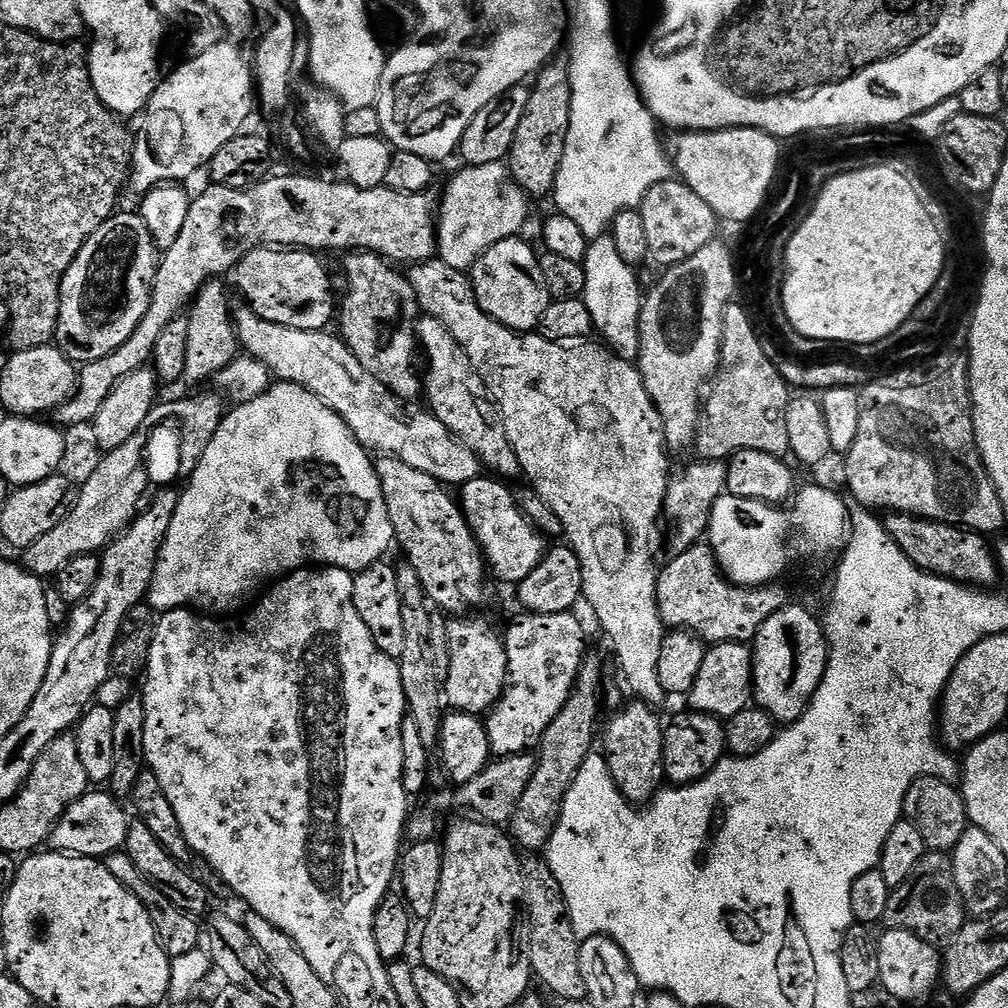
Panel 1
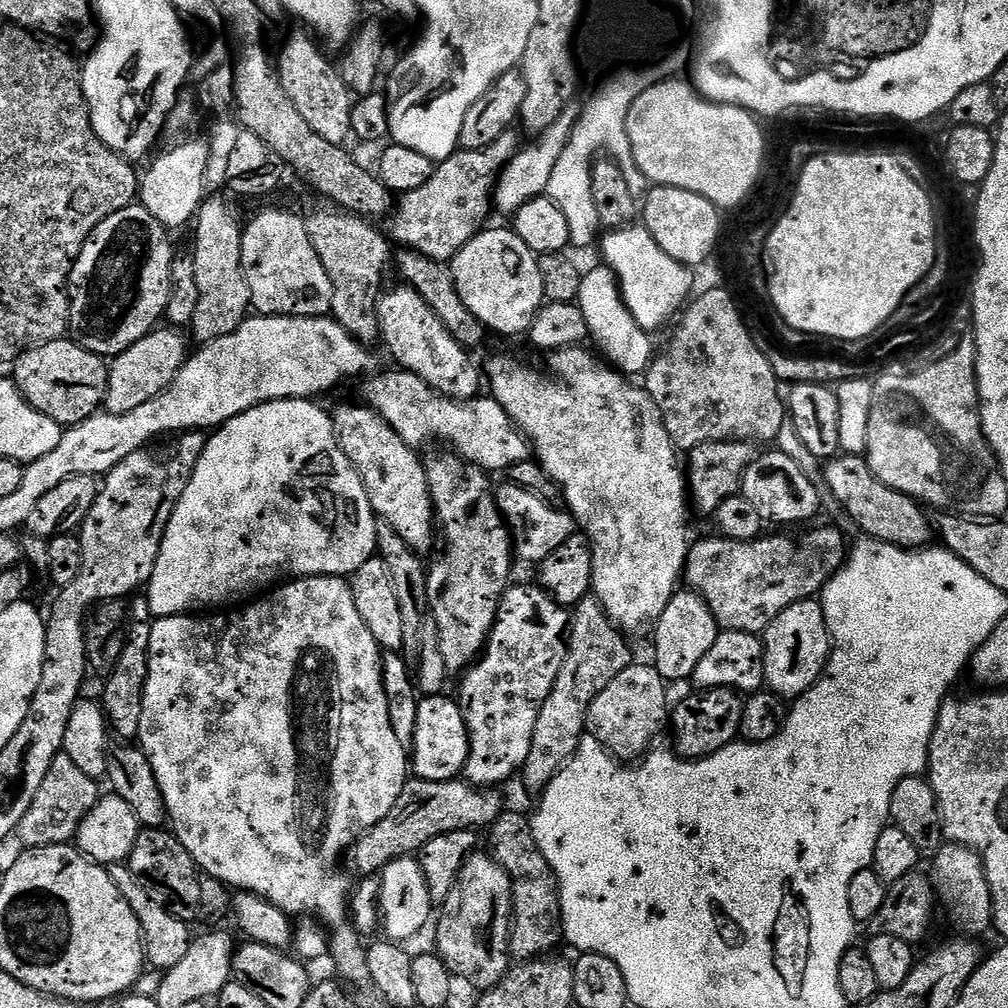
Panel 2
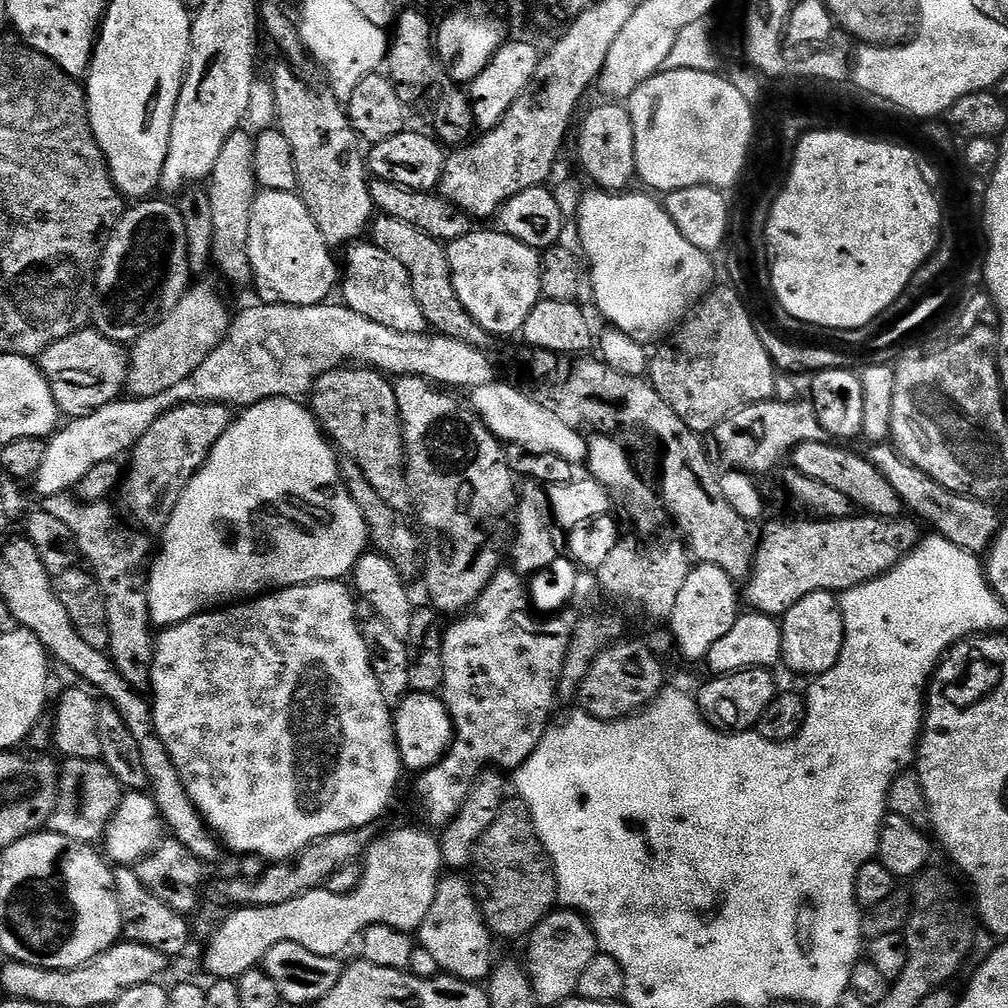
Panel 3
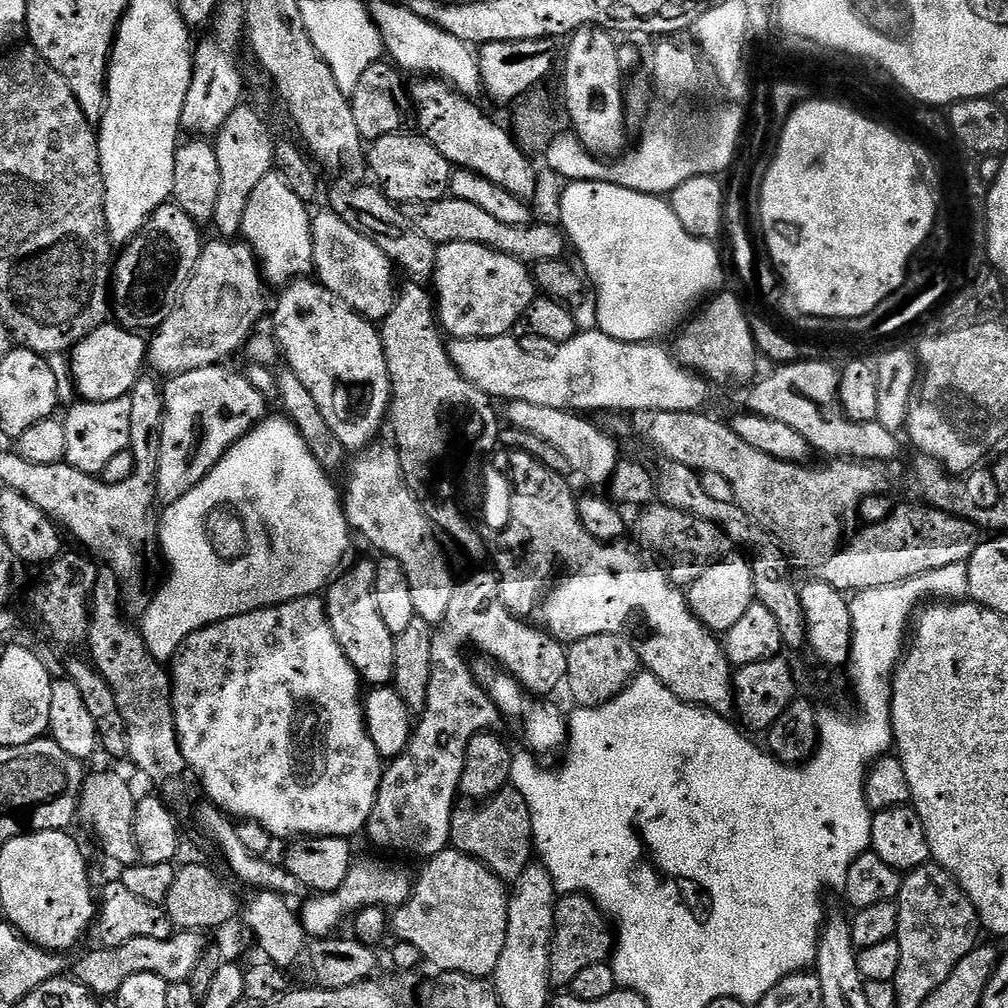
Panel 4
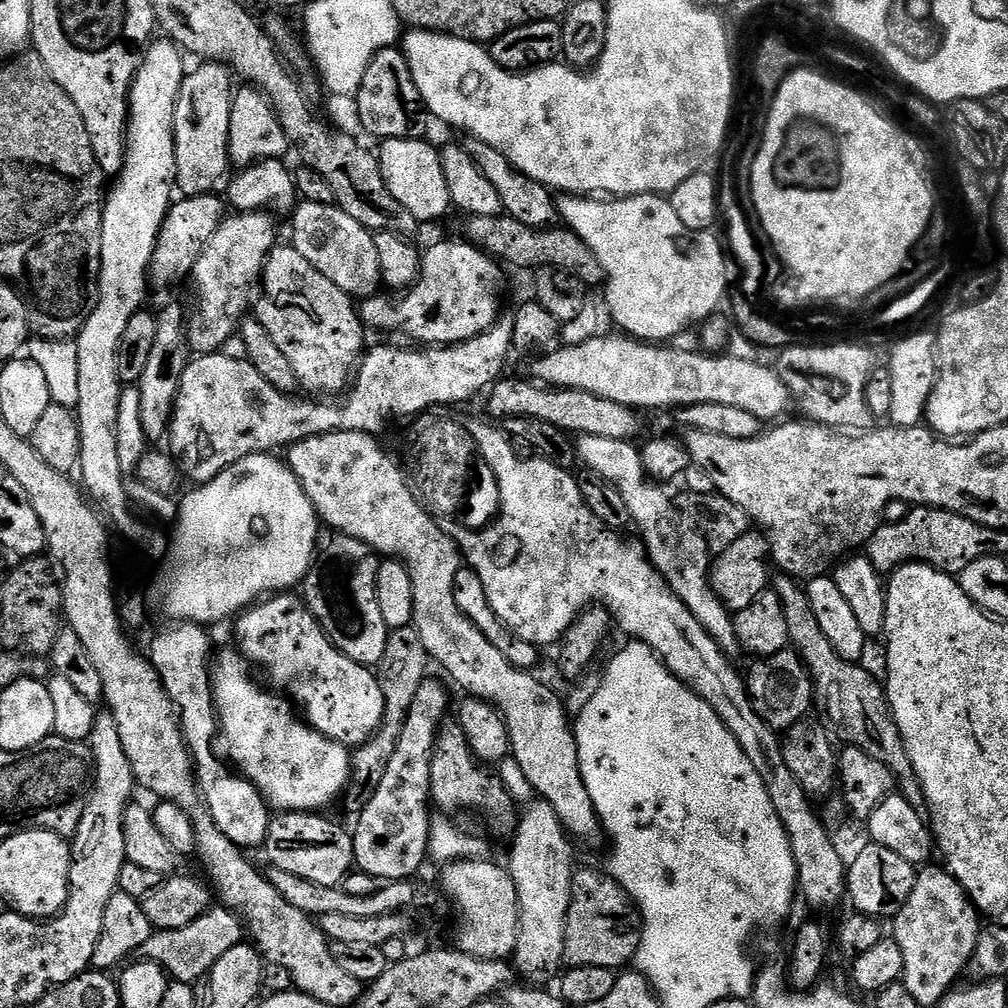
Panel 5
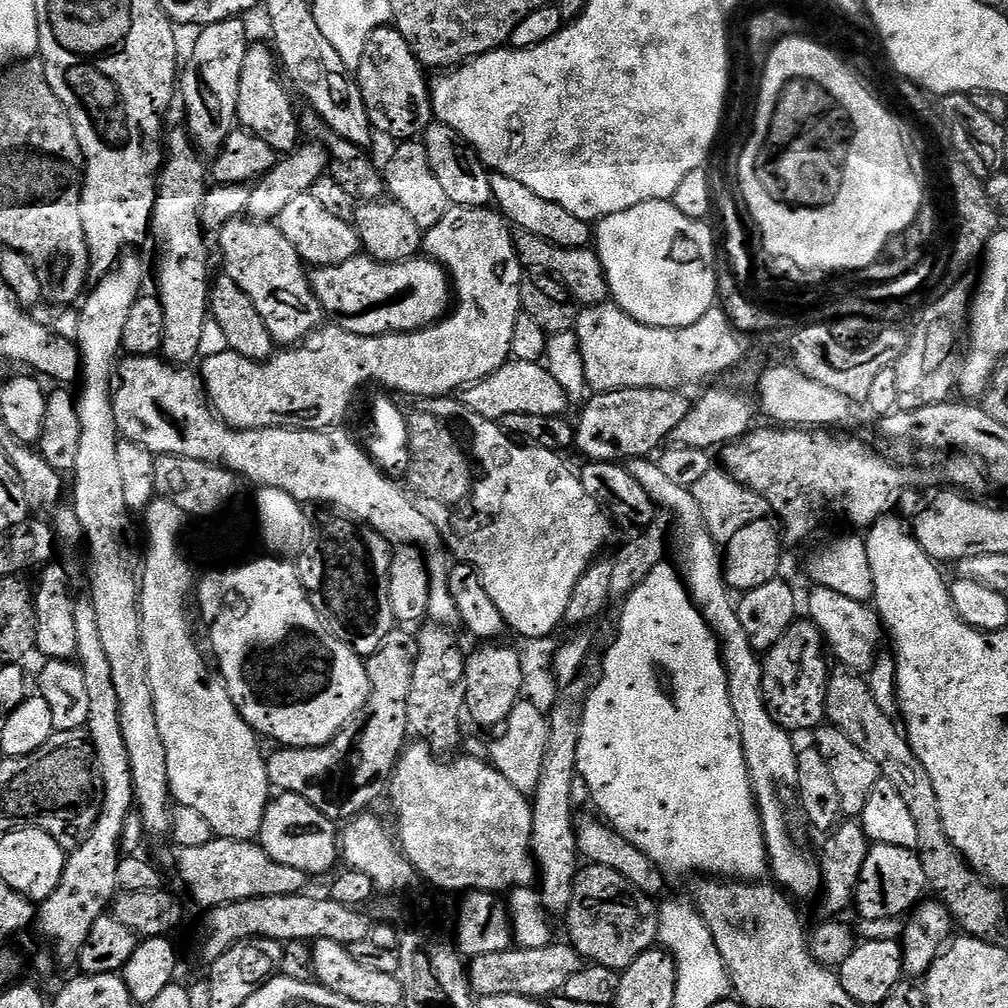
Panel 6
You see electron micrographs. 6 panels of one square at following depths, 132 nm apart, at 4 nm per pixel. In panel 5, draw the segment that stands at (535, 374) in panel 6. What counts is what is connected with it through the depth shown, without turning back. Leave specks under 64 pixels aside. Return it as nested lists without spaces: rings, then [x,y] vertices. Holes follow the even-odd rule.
[[[508,379],[497,380],[487,393],[489,417],[538,418],[542,422],[550,422],[550,426],[558,426],[564,432],[575,434],[577,437],[593,436],[631,441],[637,439],[636,435],[640,432],[641,413],[635,408],[626,406],[622,402],[610,402],[610,398],[598,398],[598,394],[590,394],[586,390],[554,388],[533,382],[531,379],[528,379],[529,381]]]

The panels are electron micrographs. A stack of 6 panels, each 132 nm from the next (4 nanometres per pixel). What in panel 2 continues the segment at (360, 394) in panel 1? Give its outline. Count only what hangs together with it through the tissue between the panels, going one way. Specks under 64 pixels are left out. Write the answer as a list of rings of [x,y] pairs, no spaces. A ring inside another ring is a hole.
[[[395,370],[372,374],[363,381],[363,403],[375,410],[414,450],[423,449],[431,440],[445,440],[447,447],[470,463],[476,464],[489,474],[505,470],[529,459],[530,445],[516,423],[502,410],[498,401],[491,398],[453,400],[433,390],[422,382],[418,374]]]

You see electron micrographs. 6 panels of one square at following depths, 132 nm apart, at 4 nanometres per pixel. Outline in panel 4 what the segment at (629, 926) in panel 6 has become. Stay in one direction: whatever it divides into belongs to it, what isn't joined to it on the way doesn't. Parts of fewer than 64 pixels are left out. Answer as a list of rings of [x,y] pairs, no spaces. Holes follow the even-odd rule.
[[[564,894],[556,902],[556,929],[552,931],[550,978],[553,985],[570,986],[585,966],[603,964],[611,957],[614,928],[589,896]]]

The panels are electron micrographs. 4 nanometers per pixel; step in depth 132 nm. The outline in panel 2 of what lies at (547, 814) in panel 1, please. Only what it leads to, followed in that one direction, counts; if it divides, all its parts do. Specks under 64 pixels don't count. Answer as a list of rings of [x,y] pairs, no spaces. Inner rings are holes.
[[[585,596],[571,609],[566,658],[562,662],[562,670],[558,670],[550,698],[542,702],[538,723],[534,725],[530,758],[526,758],[522,769],[525,786],[535,794],[543,793],[545,786],[576,753],[576,747],[586,735],[588,704],[594,702],[594,698],[598,698],[598,694],[633,663],[632,648],[624,636],[627,635],[612,623],[595,596]]]

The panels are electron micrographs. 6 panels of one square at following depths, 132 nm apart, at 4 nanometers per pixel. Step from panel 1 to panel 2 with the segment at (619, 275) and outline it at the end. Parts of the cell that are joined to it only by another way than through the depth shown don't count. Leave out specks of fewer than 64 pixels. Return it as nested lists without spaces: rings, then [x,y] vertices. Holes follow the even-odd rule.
[[[599,267],[592,268],[589,272],[585,271],[580,277],[578,303],[582,310],[582,318],[586,318],[589,337],[600,343],[599,351],[607,357],[611,367],[623,372],[629,378],[636,378],[636,375],[639,377],[647,373],[648,366],[654,359],[653,337],[645,332],[642,326],[638,326],[638,322],[634,322],[634,314],[630,314],[620,293],[620,284],[611,268]]]

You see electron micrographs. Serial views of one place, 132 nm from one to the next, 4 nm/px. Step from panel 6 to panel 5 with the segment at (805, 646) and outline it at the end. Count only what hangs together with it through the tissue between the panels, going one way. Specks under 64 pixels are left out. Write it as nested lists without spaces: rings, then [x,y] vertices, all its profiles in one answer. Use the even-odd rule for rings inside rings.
[[[791,647],[783,648],[778,654],[757,659],[753,664],[756,665],[746,672],[748,701],[762,722],[777,730],[787,730],[790,725],[797,724],[809,715],[814,704],[812,678],[795,650]]]

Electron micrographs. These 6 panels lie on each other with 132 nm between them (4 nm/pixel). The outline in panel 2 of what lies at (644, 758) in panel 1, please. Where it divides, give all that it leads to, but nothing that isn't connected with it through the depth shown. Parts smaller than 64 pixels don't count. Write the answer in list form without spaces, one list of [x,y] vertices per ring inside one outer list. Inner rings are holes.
[[[651,663],[629,664],[606,690],[588,704],[586,732],[621,762],[636,762],[657,743],[656,735],[665,731],[670,720],[669,685]],[[653,743],[653,744],[652,744]],[[652,744],[652,745],[651,745]]]

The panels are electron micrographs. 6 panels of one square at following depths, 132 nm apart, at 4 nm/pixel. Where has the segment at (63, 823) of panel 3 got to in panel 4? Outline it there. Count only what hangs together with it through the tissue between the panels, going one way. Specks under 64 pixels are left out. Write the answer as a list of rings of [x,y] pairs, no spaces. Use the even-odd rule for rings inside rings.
[[[96,772],[87,777],[80,792],[79,815],[92,827],[100,848],[108,860],[127,866],[140,860],[140,847],[136,845],[136,809],[138,796],[120,776],[112,772]]]

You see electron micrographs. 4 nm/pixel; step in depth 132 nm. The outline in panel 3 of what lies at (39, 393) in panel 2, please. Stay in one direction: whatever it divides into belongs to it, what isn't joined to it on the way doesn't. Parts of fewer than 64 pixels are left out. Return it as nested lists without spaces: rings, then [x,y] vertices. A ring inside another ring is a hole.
[[[85,330],[74,333],[70,338],[62,338],[62,342],[54,342],[54,346],[40,353],[38,363],[61,413],[75,418],[89,416],[102,406],[121,399],[128,383],[129,359],[125,345],[114,343],[101,332]]]

